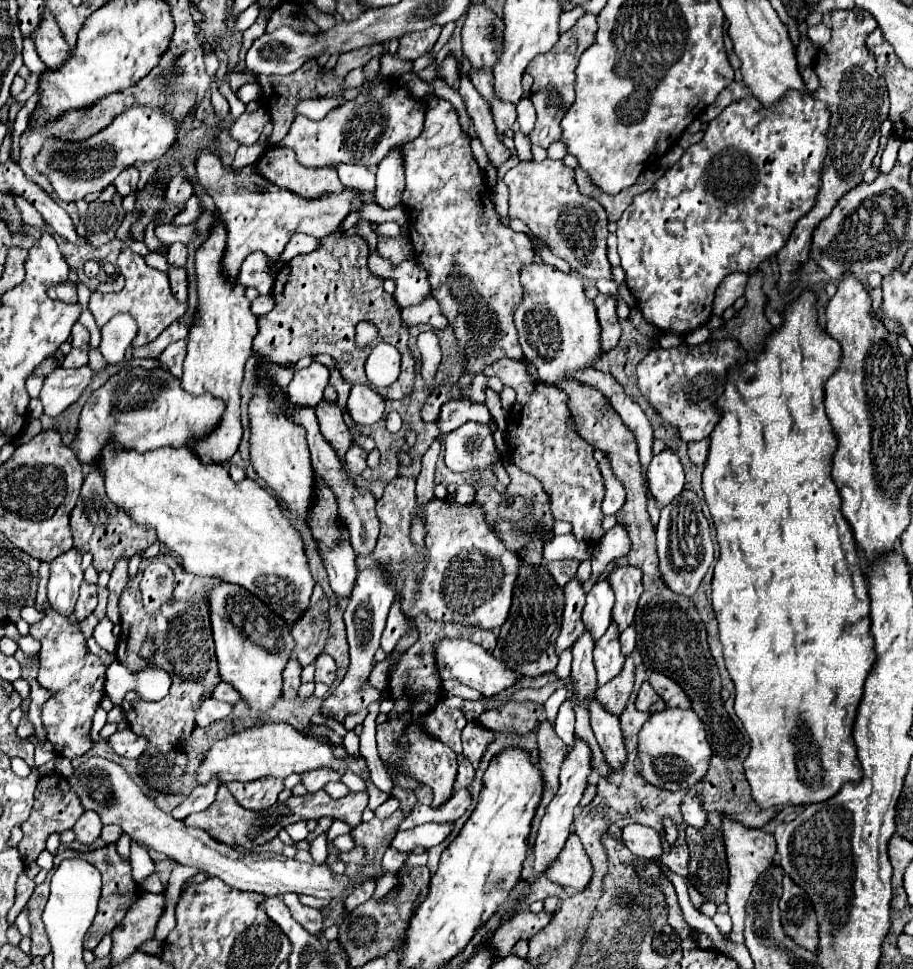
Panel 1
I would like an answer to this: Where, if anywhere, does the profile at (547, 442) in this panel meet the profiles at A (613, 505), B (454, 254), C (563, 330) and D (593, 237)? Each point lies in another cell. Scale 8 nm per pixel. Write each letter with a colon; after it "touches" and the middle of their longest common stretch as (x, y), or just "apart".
A: touches (604, 488)
B: touches (502, 358)
C: touches (545, 382)
D: apart

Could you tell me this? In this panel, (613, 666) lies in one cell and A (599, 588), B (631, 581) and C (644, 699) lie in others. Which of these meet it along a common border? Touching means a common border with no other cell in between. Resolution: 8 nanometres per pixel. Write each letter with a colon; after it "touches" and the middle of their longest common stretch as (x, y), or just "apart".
A: touches (604, 631)
B: touches (616, 625)
C: apart

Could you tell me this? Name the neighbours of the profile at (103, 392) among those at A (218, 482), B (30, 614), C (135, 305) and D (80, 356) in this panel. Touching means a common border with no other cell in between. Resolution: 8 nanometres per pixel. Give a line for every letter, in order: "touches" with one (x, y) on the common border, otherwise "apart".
A: touches (136, 449)
B: apart
C: apart
D: apart

